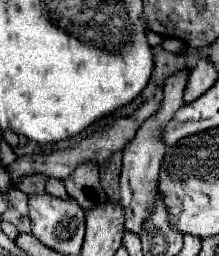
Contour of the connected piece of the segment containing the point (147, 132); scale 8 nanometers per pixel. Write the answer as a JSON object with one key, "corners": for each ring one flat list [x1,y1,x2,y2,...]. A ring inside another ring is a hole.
{"corners":[[176,72,166,80,162,112,158,112,158,116,152,116,150,120,146,120,146,124,142,124,142,128,136,132,134,140,124,148,124,164,122,164,122,174,120,174,120,202,126,208,126,230,136,236,142,236,144,224,146,224,148,216,154,212,156,198,158,198,156,180,158,180,162,156,166,152,166,146,160,140,160,128,174,116,174,112,178,108,184,106,182,92,186,88,186,80,188,80,188,72]]}

